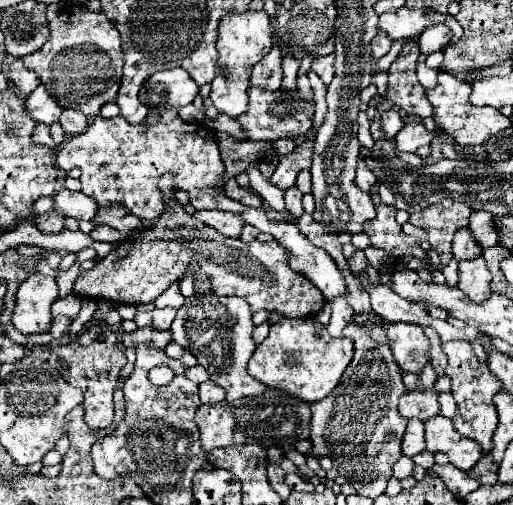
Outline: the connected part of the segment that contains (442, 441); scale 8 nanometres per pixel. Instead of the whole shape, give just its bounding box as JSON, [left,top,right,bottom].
[426,416,482,472]

